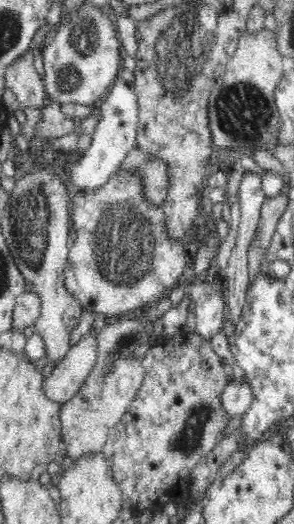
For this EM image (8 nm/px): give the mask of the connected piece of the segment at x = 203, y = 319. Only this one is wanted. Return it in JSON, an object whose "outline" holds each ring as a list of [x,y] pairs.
{"outline":[[[190,282],[186,286],[192,286],[192,298],[196,302],[195,321],[196,335],[202,340],[211,341],[212,338],[225,327],[224,314],[222,308],[222,298],[216,286],[200,284],[200,282]]]}

